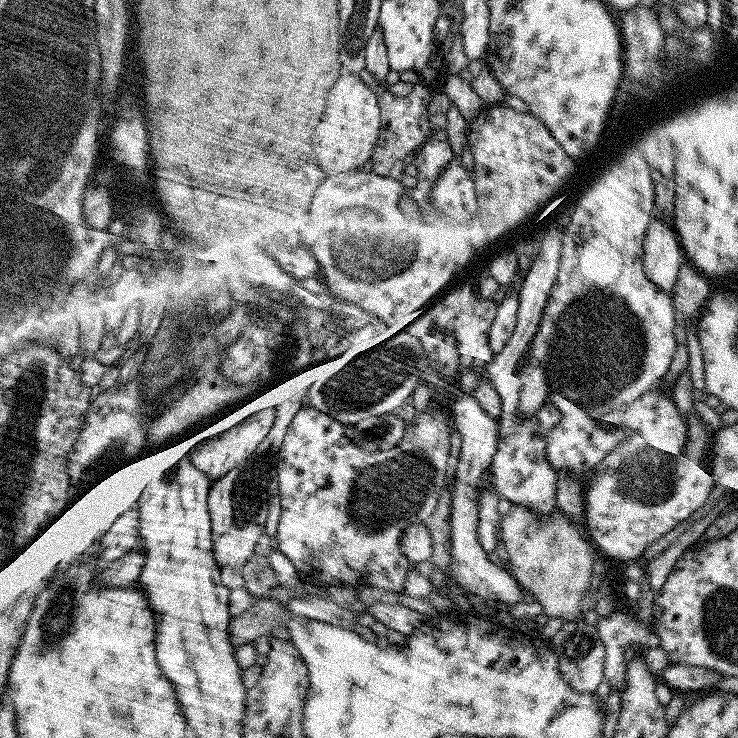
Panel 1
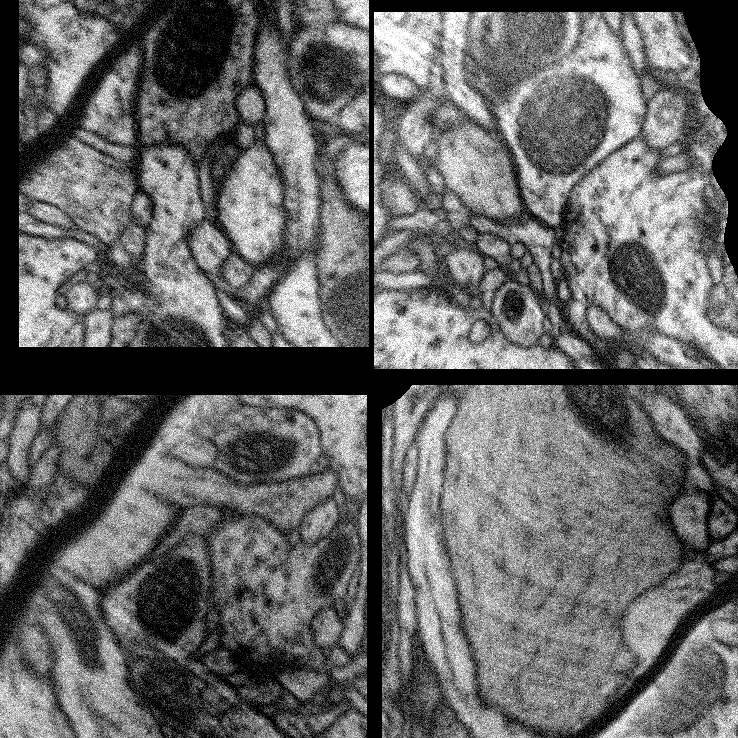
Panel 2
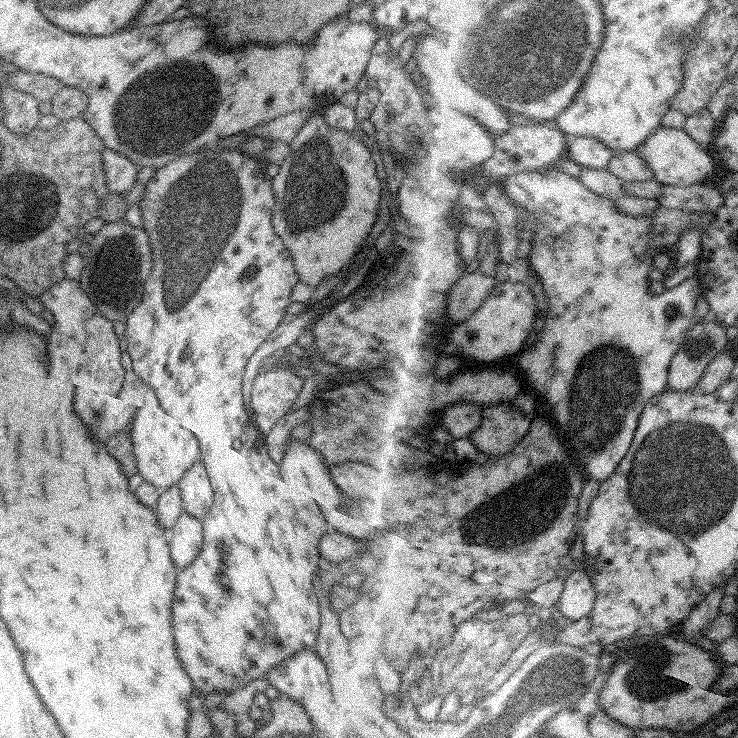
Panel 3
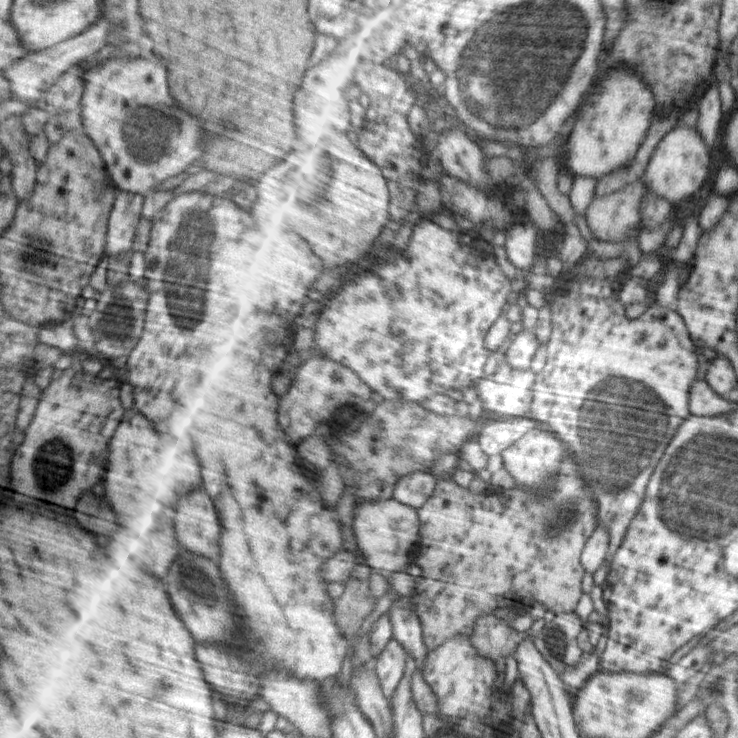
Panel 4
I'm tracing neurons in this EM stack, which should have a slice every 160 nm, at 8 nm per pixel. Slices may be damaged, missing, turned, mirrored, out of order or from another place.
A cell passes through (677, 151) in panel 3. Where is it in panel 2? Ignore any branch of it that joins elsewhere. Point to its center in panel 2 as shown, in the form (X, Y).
(250, 211)

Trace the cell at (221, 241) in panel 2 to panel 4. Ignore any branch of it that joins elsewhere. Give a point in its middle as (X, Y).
(618, 215)

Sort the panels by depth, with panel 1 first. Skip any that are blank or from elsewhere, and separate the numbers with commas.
1, 2, 4, 3

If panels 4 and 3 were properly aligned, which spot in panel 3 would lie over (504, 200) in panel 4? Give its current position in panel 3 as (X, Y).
(500, 158)

